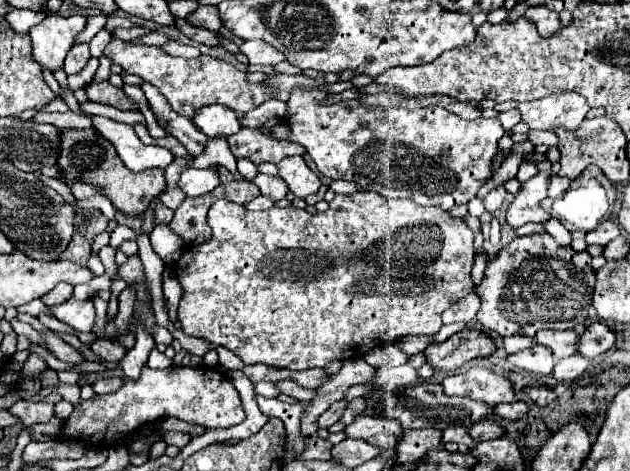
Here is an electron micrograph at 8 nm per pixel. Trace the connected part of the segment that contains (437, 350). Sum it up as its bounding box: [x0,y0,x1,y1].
[424,329,496,373]

